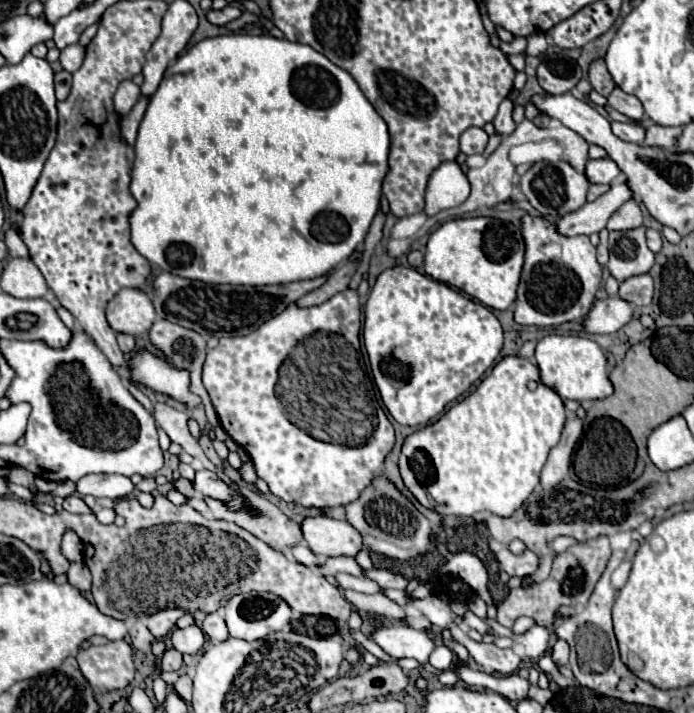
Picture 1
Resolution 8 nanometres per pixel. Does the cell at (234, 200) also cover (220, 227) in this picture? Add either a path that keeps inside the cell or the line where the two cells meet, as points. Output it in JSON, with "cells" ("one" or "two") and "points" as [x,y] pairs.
{"cells":"one","points":[[226,213]]}

